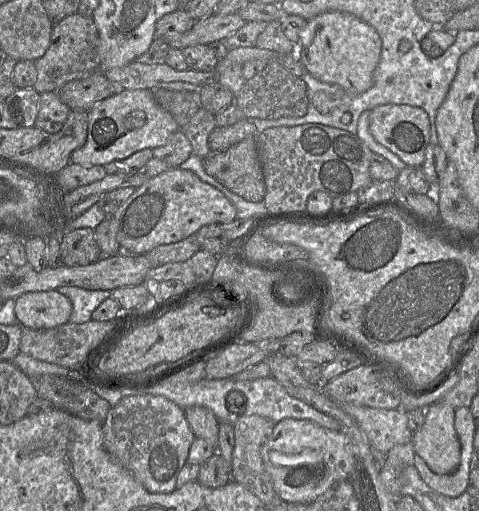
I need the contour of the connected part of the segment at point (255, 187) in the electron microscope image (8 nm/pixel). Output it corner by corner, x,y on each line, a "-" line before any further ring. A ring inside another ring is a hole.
249,136
223,152
202,158
207,174
250,202
264,200
266,186
256,137

